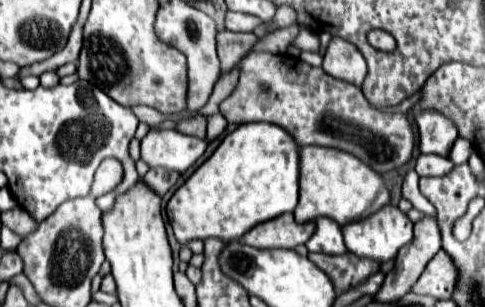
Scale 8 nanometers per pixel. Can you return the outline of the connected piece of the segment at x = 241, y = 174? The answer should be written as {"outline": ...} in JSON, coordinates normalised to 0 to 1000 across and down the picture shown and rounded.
{"outline":[[[557,397],[495,404],[482,430],[466,436],[441,502],[359,625],[342,671],[342,697],[359,769],[371,795],[392,782],[449,775],[458,788],[491,782],[524,730],[561,717],[586,691],[602,691],[614,658],[614,469],[577,410]]]}

